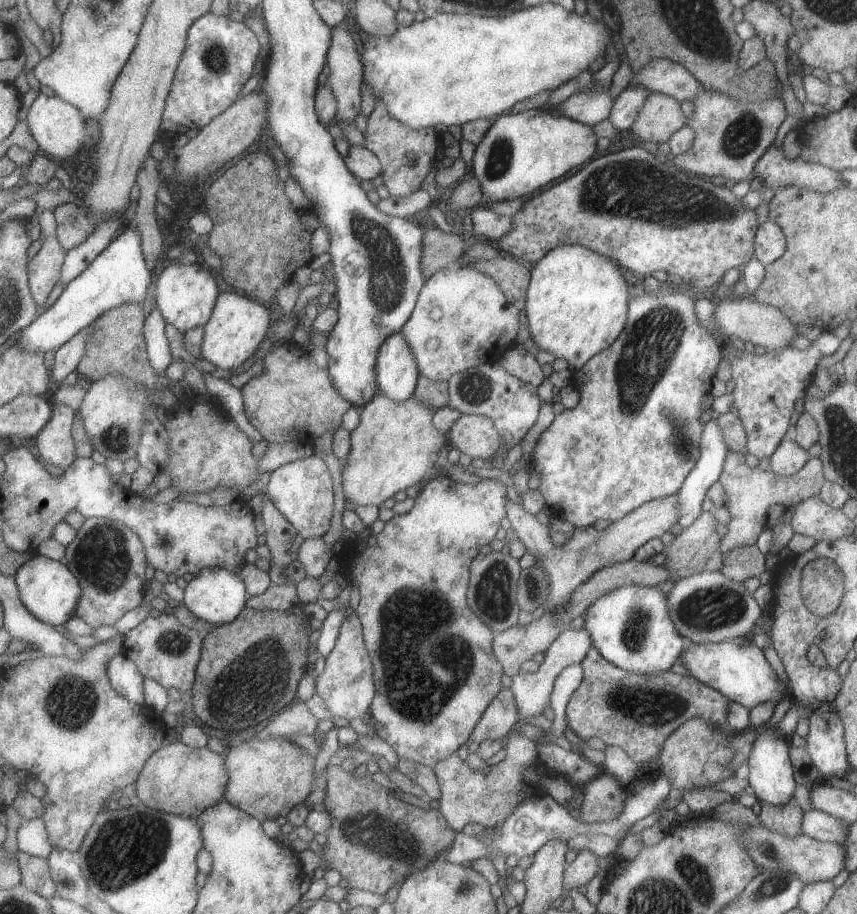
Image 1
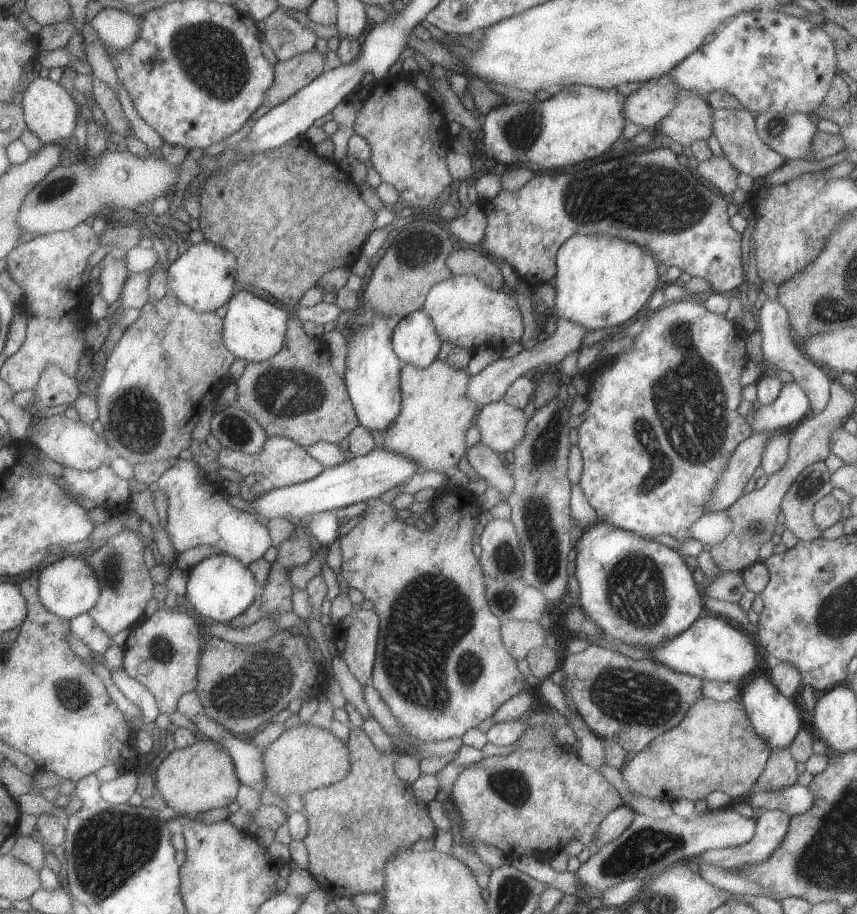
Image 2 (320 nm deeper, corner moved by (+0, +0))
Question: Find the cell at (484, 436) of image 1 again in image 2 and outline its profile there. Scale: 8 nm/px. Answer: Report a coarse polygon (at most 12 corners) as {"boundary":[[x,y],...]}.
{"boundary":[[501,399],[479,408],[480,441],[502,455],[523,440],[527,421]]}

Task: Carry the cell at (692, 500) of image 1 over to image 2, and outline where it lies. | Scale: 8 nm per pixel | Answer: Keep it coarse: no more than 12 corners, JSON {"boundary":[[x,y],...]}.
{"boundary":[[795,381],[755,405],[750,435],[792,428],[809,415]]}

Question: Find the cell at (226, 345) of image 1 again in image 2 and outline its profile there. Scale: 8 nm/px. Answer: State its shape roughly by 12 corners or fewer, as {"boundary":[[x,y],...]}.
{"boundary":[[238,291],[227,302],[223,343],[256,363],[284,346],[287,312]]}

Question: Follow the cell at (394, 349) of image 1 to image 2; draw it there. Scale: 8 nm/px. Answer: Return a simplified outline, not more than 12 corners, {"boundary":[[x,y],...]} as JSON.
{"boundary":[[423,309],[395,320],[392,349],[425,368],[442,340]]}

